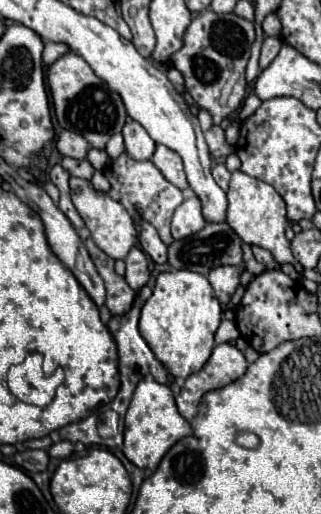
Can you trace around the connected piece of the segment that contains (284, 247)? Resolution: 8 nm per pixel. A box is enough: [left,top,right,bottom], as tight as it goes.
[226,170,296,264]

